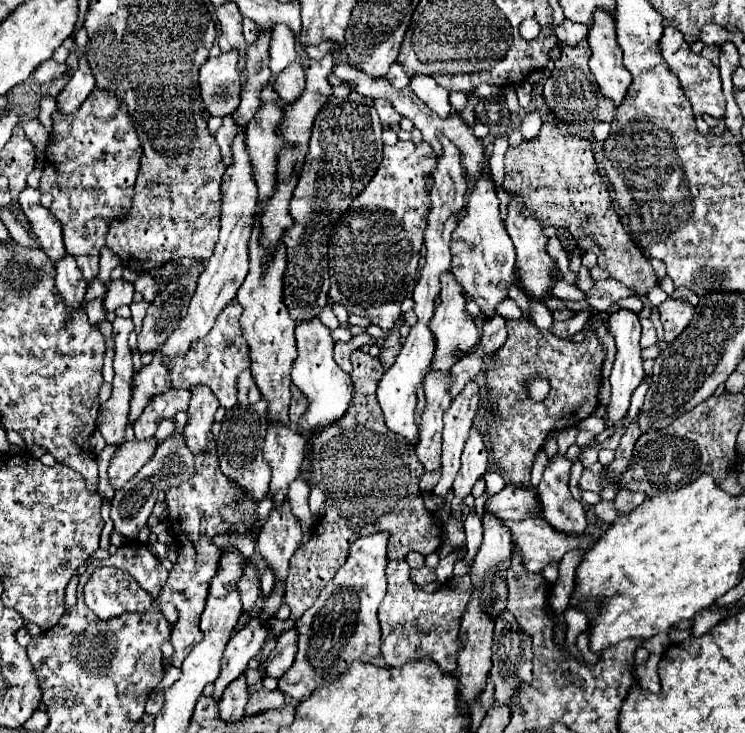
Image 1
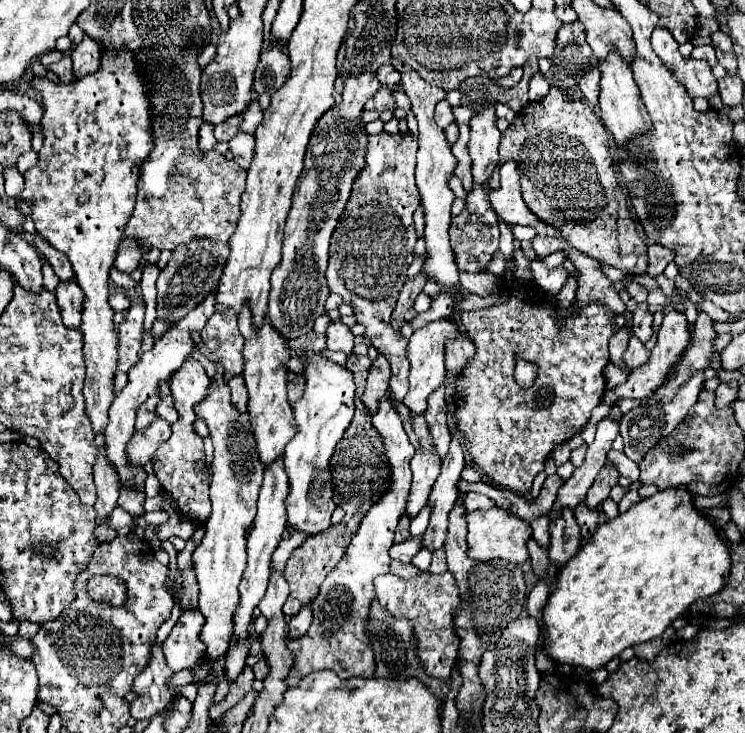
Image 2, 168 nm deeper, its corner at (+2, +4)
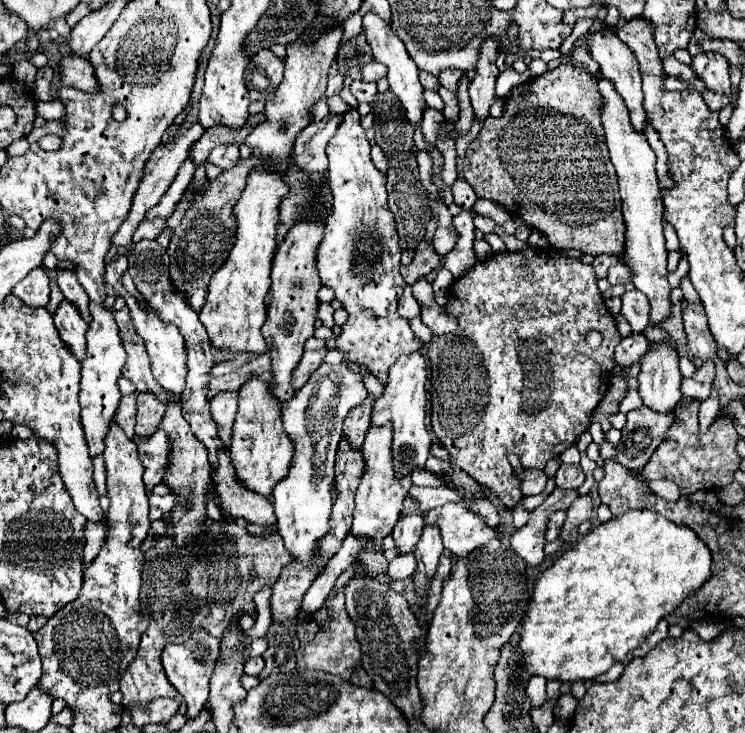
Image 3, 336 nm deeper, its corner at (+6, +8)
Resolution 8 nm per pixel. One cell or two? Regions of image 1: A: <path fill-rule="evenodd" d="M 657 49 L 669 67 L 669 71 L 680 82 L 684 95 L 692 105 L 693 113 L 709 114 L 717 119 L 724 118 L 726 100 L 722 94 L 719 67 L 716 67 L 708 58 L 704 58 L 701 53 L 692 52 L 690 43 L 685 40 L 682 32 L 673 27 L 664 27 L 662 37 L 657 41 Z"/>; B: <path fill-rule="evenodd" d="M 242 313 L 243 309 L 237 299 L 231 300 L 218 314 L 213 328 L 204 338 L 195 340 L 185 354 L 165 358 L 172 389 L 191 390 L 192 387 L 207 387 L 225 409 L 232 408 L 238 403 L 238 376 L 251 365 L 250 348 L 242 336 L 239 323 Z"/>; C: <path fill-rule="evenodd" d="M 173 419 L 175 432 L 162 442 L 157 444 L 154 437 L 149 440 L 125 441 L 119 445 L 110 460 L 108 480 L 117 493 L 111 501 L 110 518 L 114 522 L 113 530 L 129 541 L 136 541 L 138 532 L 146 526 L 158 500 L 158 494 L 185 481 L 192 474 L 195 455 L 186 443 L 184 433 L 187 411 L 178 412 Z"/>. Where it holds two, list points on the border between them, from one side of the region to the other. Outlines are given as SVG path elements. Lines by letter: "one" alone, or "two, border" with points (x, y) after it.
A: one
B: one
C: two, border (157, 444), (152, 451), (151, 457), (116, 492)

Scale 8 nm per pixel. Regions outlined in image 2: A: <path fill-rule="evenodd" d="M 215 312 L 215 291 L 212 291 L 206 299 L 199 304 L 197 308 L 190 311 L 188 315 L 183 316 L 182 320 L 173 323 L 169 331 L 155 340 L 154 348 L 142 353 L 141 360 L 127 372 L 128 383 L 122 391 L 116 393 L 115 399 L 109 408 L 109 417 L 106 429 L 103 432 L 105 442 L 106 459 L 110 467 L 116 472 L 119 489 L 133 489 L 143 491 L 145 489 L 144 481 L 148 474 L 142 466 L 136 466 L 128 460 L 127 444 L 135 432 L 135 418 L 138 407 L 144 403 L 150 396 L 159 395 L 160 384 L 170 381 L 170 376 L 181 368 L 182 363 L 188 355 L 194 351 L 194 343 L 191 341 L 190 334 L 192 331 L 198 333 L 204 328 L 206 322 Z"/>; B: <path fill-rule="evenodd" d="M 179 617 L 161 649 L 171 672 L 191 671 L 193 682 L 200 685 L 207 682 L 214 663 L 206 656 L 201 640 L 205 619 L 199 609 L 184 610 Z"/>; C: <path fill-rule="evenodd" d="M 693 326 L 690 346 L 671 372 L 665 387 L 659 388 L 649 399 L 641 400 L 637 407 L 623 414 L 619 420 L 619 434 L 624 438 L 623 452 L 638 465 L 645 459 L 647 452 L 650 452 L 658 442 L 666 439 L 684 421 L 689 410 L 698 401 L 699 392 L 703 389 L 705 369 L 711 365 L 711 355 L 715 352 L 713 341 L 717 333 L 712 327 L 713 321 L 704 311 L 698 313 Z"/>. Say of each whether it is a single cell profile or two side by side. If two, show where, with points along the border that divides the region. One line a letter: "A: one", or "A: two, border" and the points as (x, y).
A: one
B: one
C: one

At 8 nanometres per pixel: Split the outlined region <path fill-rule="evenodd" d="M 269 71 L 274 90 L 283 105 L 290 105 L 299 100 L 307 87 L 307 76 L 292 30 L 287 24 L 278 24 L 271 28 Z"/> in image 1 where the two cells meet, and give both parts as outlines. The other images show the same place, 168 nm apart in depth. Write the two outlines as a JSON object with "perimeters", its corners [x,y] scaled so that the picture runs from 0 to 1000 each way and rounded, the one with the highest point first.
{"perimeters":[[[[373,33],[364,38],[361,50],[361,97],[369,108],[392,89],[401,74],[391,38],[385,33]]],[[[404,78],[365,109],[369,126],[376,132],[380,143],[389,143],[401,136],[412,119],[412,104],[409,101],[407,80]]]]}

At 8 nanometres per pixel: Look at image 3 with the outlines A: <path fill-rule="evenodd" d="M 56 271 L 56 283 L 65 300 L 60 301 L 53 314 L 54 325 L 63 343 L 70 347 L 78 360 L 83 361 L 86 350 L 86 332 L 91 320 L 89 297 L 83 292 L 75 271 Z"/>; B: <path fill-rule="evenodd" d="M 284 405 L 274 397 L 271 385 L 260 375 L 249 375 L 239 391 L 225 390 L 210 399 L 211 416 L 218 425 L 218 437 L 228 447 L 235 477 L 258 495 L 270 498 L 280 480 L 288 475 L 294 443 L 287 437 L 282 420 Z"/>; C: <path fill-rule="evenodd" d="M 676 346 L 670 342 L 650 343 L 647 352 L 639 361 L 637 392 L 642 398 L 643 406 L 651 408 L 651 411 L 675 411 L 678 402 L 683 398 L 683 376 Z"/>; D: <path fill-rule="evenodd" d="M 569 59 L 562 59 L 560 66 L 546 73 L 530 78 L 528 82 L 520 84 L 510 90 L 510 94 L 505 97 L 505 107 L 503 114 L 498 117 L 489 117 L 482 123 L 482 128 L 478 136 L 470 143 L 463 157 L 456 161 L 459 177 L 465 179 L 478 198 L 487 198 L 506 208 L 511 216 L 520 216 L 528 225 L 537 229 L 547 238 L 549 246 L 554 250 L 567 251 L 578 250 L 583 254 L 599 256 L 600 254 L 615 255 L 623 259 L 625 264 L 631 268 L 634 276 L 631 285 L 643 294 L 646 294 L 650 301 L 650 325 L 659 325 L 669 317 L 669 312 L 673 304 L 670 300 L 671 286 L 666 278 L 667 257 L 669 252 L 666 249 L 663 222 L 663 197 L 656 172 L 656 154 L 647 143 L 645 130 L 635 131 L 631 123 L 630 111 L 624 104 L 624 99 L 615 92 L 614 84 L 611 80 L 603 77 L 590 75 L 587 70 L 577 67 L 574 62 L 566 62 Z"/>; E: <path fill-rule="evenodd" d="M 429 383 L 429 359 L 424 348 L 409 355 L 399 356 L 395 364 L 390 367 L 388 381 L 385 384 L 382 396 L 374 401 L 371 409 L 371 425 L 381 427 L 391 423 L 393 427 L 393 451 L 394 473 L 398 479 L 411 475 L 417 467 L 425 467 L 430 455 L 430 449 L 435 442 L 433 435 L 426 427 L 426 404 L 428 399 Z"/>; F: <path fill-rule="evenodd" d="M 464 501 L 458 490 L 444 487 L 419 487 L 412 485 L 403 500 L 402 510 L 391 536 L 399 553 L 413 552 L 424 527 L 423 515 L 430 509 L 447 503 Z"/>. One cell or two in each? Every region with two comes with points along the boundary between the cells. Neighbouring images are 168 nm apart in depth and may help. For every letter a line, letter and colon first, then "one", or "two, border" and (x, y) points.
A: two, border (65, 299), (68, 299), (77, 308), (81, 317), (87, 323)
B: two, border (237, 393), (237, 408), (229, 447)
C: one
D: two, border (599, 78), (600, 119), (609, 160), (615, 170), (625, 226), (622, 257)
E: one
F: two, border (407, 495), (410, 494), (417, 500), (418, 508), (423, 514)

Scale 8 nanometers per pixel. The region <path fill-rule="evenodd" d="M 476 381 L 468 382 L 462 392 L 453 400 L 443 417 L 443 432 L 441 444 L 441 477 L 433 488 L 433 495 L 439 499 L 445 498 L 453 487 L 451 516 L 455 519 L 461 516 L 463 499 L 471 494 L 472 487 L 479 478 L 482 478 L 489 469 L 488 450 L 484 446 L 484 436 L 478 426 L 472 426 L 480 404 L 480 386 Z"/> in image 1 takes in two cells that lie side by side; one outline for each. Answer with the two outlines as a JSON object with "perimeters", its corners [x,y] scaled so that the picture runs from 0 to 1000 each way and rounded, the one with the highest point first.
{"perimeters":[[[[639,520],[628,521],[596,563],[592,651],[581,666],[581,675],[589,681],[596,682],[600,677],[617,638],[619,619],[646,548],[644,527],[642,525]]],[[[632,581],[619,619],[619,634],[608,659],[609,679],[605,683],[608,707],[619,704],[621,681],[632,674],[631,670],[639,656],[656,640],[655,619],[647,587],[642,581]]]]}

